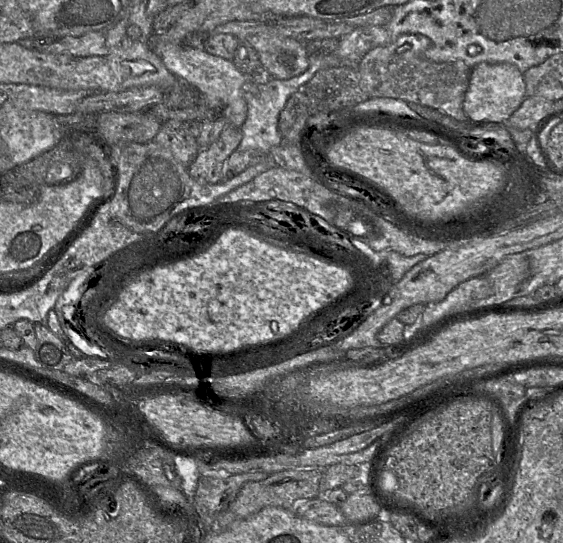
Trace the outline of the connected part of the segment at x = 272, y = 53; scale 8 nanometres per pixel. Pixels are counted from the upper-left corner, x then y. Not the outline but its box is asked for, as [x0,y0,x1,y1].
[246,34,309,79]

